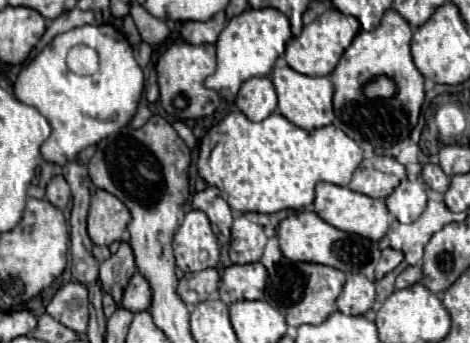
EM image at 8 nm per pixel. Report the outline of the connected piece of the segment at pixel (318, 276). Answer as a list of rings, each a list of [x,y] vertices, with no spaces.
[[[274,237],[264,247],[262,263],[270,275],[270,287],[266,289],[266,301],[284,315],[284,319],[290,327],[320,325],[330,313],[336,311],[338,293],[330,287],[330,283],[326,279],[326,271],[338,271],[338,269],[326,267],[326,265],[316,265],[316,263],[294,263],[282,255]]]

